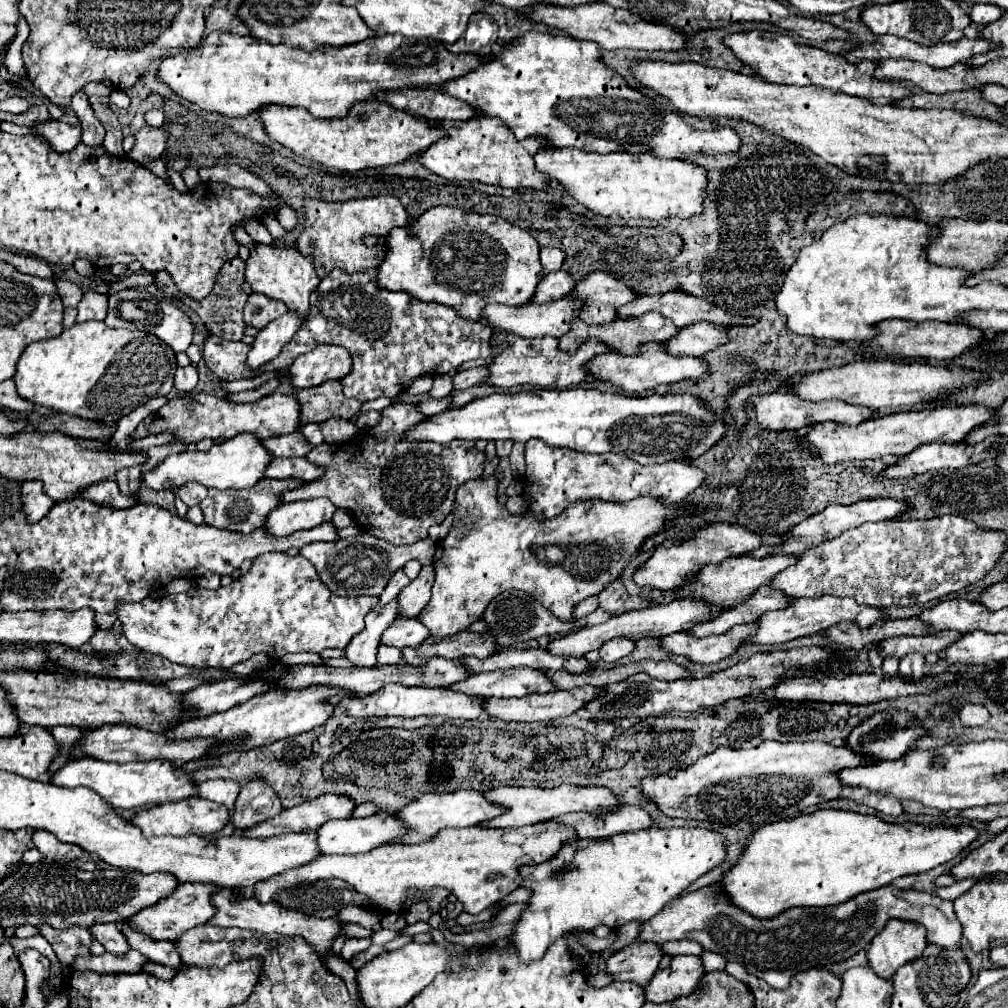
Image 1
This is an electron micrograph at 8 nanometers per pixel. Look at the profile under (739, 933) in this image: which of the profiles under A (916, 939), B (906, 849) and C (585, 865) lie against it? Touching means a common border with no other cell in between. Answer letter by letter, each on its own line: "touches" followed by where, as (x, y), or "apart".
A: touches (901, 920)
B: touches (794, 907)
C: touches (660, 910)

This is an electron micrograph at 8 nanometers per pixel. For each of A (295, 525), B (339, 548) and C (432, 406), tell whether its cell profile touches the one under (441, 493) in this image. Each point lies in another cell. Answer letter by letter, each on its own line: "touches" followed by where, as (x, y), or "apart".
A: touches (310, 498)
B: touches (390, 542)
C: touches (421, 411)

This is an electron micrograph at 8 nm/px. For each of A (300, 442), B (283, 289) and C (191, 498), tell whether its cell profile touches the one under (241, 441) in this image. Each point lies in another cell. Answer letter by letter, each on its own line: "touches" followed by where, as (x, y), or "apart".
A: touches (267, 449)
B: apart
C: touches (191, 481)

